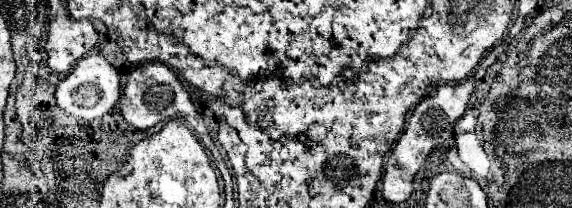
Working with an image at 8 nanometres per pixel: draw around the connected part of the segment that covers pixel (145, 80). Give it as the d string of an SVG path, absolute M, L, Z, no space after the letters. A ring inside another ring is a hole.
M146 62L136 66L130 74L128 74L128 82L124 86L122 98L120 98L120 112L126 118L126 122L138 130L150 130L152 126L160 124L160 122L170 122L170 120L180 120L184 122L190 130L194 130L198 134L198 140L210 150L210 154L214 156L214 162L224 178L224 184L228 184L228 178L232 178L230 174L230 166L228 160L222 156L222 152L216 148L216 144L212 142L204 120L200 116L200 112L194 108L190 94L184 90L182 82L178 80L178 76L164 64L160 62Z

